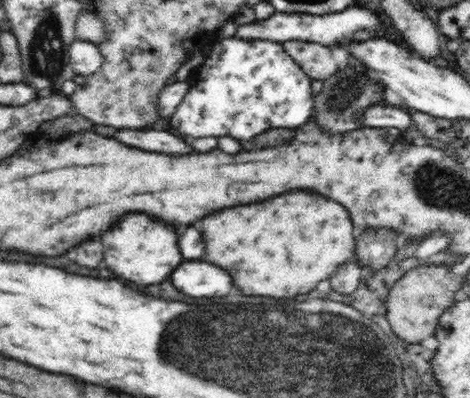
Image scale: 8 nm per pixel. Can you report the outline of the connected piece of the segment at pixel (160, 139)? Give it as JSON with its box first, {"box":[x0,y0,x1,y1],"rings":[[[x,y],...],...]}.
{"box":[114,129,192,153],"rings":[[[117,129],[114,139],[130,145],[130,147],[138,147],[138,149],[146,149],[146,151],[158,151],[158,153],[190,153],[192,149],[180,141],[178,137],[166,133],[166,131],[138,131],[138,129]]]}

